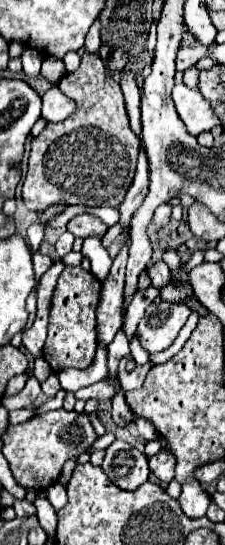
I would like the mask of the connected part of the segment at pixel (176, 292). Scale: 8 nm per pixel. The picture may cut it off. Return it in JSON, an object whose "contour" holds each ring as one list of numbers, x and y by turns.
{"contour":[[169,285,169,287,163,287,163,291,161,291,161,299,173,301,173,303,179,303,181,299,191,297,191,295,193,295,193,291,191,291,191,287,187,287,187,285,179,285,179,287]]}

